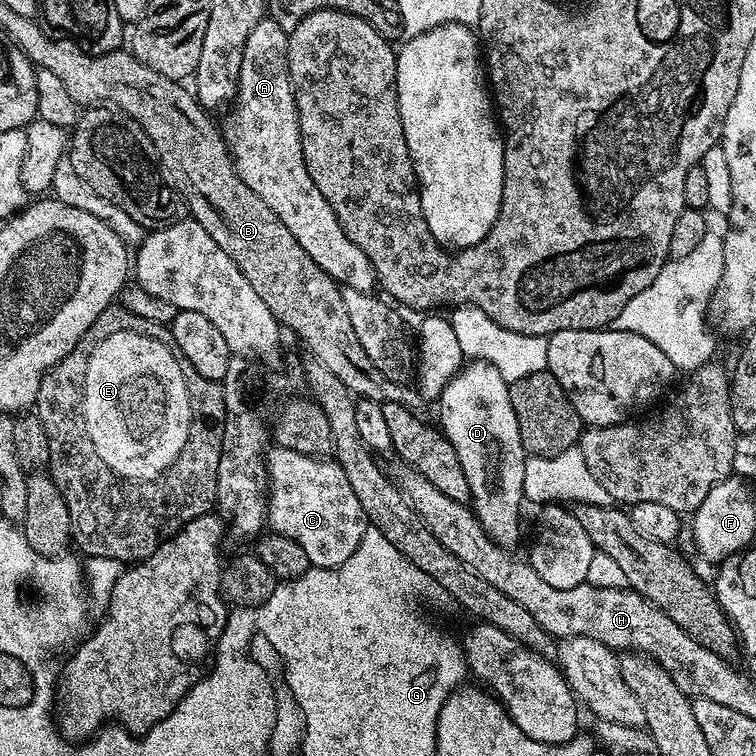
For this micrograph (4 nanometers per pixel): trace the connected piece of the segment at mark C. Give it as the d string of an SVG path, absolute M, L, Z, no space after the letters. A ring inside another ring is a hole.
M277 446L267 453L266 465L267 527L275 535L298 542L317 568L346 562L362 542L366 517L342 466L332 458L307 456Z

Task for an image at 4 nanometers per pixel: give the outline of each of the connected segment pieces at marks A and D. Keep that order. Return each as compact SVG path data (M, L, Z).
M265 18L259 20L244 43L242 54L242 70L240 81L236 83L236 99L231 105L228 117L222 124L222 135L228 150L232 154L232 162L236 172L266 206L294 234L298 246L306 250L306 254L332 280L344 288L353 288L359 292L371 293L377 287L376 271L371 262L362 254L362 250L342 230L330 202L322 198L322 190L314 186L314 178L310 178L310 170L306 170L306 158L302 154L302 138L296 113L296 99L292 89L292 79L288 69L288 32L276 20Z
M485 360L465 363L442 390L439 427L462 462L472 495L470 507L478 522L498 544L512 546L520 536L520 503L524 500L526 453L518 434L518 418L510 406L508 385Z

